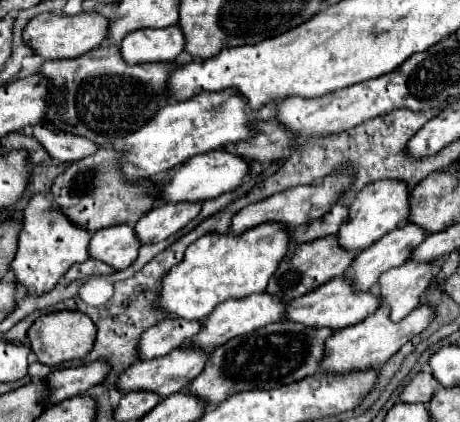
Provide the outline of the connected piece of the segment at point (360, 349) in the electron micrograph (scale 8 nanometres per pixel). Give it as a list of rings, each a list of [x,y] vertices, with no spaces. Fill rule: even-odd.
[[[427,303],[419,305],[409,313],[403,321],[393,323],[389,319],[389,307],[381,305],[377,313],[369,315],[365,321],[359,321],[357,325],[351,325],[349,329],[335,331],[327,343],[325,343],[325,359],[321,363],[321,369],[327,373],[345,373],[353,369],[367,369],[367,367],[377,367],[383,365],[391,355],[395,355],[407,341],[411,341],[415,335],[425,331],[431,321],[435,319],[435,309]]]

